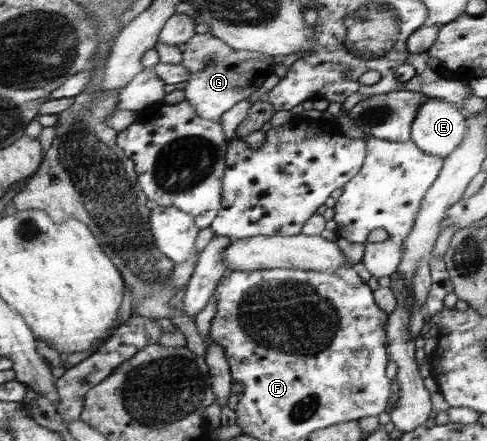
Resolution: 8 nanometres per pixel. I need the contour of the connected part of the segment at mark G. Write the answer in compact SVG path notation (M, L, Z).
M209 32L195 34L192 39L182 45L181 52L184 54L181 63L191 72L190 78L186 80L186 87L183 89L185 100L193 105L198 116L202 117L202 119L218 122L221 121L221 116L225 112L228 112L241 100L250 100L250 96L262 86L268 76L273 74L270 63L276 59L261 52L235 49L223 41L221 37L214 36Z

